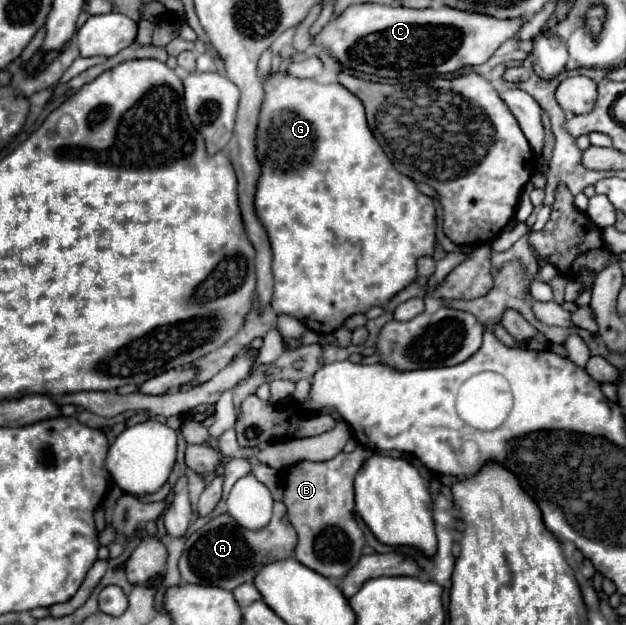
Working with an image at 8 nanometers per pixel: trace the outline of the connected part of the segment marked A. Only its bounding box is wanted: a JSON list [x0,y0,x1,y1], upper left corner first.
[179,501,297,591]

